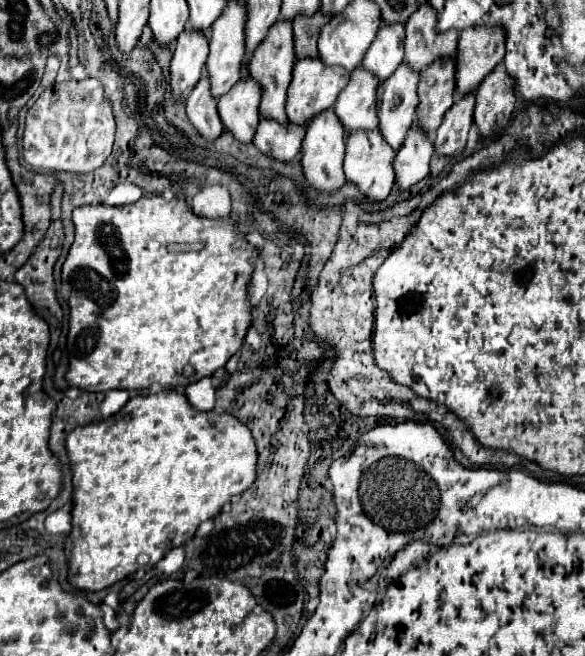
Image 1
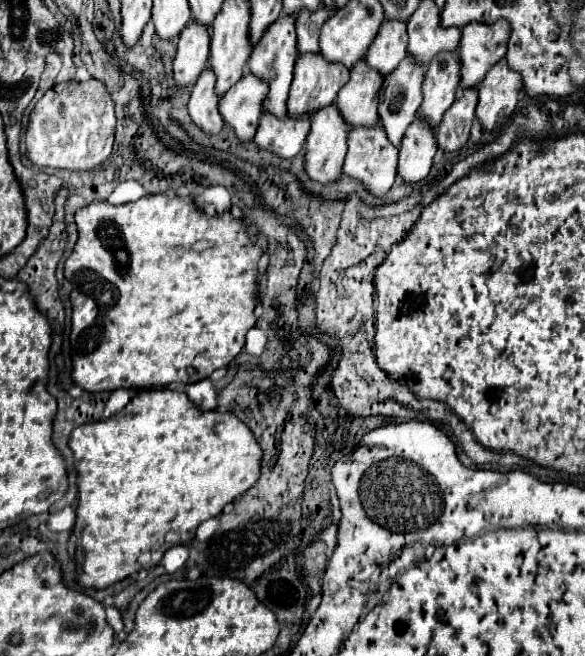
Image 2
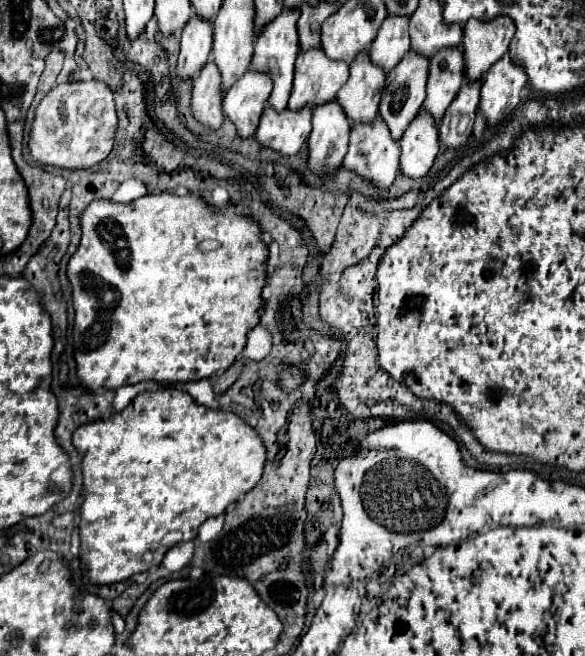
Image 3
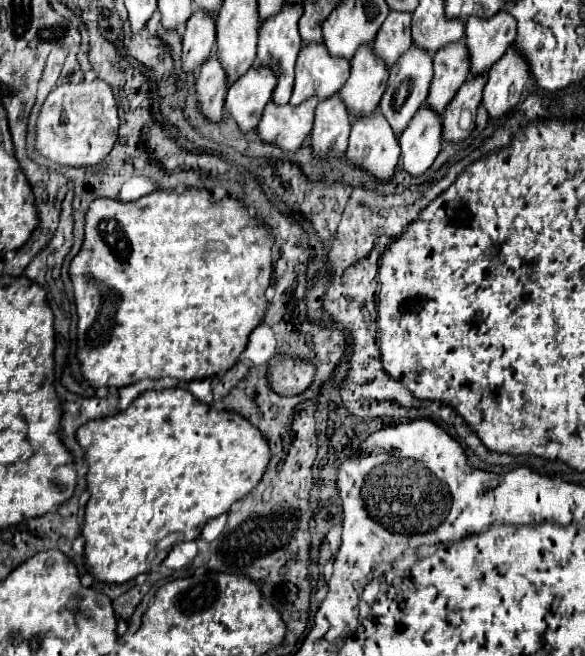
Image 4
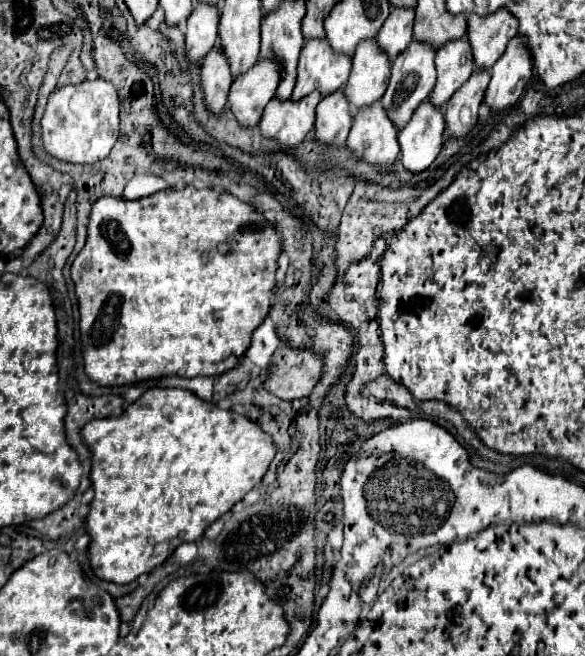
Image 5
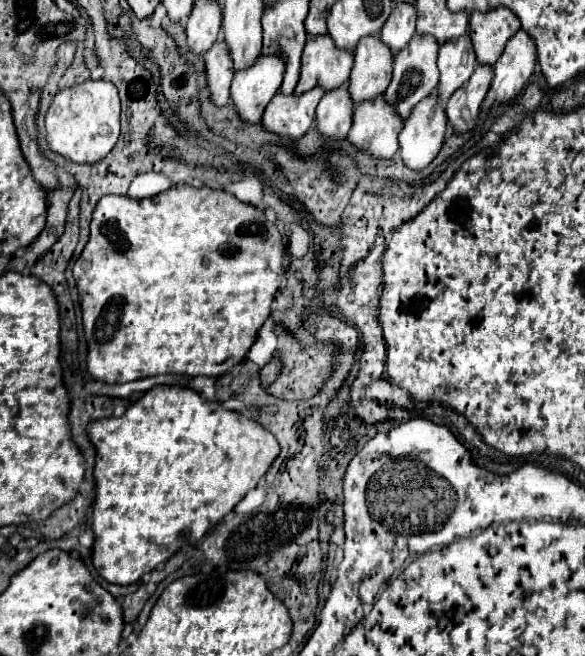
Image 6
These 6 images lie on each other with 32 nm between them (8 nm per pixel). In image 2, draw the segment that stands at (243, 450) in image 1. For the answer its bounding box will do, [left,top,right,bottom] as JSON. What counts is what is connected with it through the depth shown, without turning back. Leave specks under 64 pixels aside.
[70,390,262,590]

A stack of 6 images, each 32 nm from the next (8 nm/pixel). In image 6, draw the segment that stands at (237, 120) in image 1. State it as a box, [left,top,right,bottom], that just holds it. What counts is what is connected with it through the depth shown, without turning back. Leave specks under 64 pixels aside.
[230,56,284,124]

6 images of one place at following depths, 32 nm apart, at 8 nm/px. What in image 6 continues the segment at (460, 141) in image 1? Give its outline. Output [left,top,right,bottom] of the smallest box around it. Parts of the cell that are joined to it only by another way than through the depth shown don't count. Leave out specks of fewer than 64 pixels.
[446,66,492,134]

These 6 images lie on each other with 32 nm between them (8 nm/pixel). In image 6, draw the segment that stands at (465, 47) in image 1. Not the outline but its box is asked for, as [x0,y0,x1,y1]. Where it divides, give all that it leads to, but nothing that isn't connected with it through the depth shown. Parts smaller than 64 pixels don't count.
[470,6,520,66]

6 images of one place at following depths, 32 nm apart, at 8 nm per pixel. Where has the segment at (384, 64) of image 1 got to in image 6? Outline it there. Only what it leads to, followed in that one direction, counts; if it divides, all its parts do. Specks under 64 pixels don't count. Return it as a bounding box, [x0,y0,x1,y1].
[380,4,416,54]

